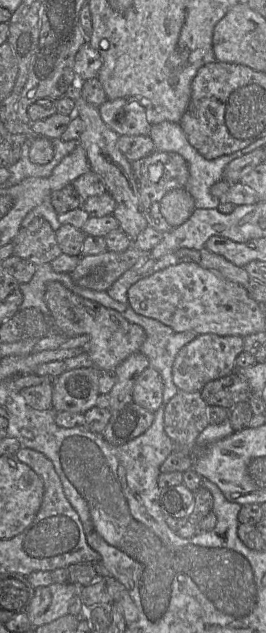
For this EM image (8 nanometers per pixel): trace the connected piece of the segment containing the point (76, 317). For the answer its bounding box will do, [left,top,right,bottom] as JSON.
[44,281,146,372]

